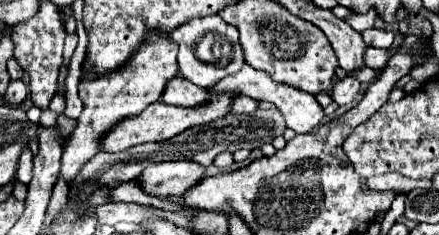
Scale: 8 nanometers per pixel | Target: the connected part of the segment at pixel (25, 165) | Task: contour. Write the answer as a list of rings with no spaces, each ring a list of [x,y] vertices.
[[[29,144],[23,150],[23,154],[21,155],[18,163],[18,169],[16,173],[17,180],[23,182],[23,184],[27,185],[33,176],[33,155],[30,150]]]

